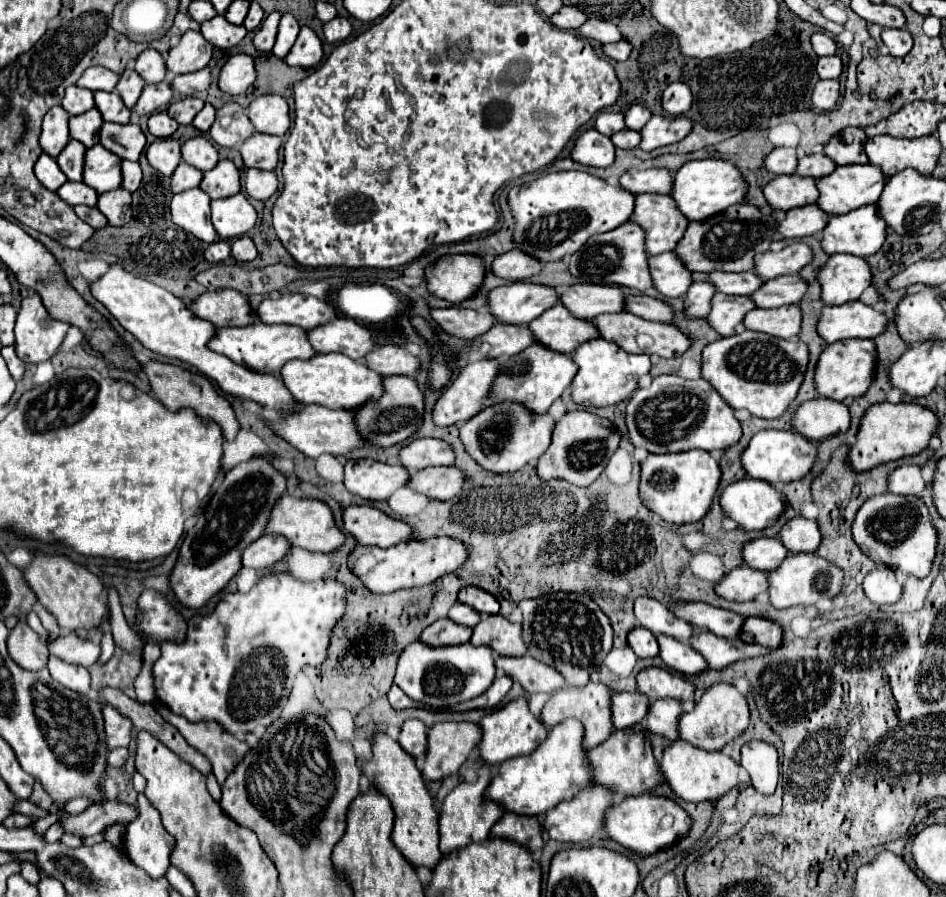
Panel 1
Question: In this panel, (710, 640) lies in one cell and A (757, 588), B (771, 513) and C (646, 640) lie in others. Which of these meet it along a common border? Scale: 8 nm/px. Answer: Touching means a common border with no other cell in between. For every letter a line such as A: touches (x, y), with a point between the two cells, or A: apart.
A: apart
B: apart
C: apart

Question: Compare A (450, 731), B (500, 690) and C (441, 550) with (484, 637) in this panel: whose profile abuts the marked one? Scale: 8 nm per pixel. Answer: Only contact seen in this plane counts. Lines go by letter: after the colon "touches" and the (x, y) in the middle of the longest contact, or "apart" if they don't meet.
A: apart
B: apart
C: apart

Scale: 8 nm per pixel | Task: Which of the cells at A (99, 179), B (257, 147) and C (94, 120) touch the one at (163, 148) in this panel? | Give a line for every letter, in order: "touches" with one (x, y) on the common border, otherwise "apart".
A: apart
B: apart
C: apart

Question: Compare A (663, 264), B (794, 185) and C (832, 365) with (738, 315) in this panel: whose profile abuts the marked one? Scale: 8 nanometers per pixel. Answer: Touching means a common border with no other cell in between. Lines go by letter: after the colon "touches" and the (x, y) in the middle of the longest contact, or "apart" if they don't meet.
A: apart
B: apart
C: apart

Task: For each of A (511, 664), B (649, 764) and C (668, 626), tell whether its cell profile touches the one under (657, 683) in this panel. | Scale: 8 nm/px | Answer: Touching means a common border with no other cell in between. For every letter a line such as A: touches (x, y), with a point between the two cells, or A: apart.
A: apart
B: apart
C: apart

